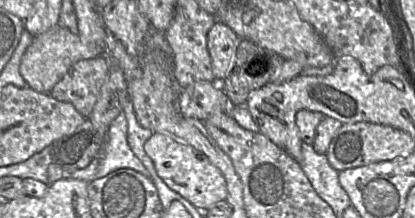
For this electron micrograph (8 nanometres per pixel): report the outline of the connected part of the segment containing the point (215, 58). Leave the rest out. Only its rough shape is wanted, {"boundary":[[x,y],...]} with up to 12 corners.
{"boundary":[[216,21],[207,36],[217,81],[231,72],[239,36]]}

